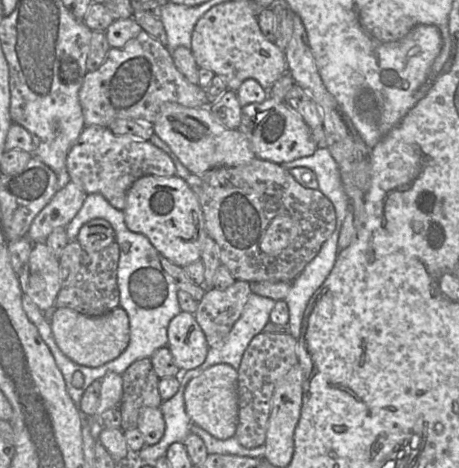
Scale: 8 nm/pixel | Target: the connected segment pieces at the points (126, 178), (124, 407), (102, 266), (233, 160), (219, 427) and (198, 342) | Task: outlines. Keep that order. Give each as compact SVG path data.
M86 126L83 129L68 153L66 169L70 180L86 194L100 194L111 206L121 211L125 209L127 192L135 181L144 176L173 177L176 173L172 158L150 141L115 135L108 128L101 126Z
M144 358L132 363L122 374L123 395L118 409L121 414L120 430L136 429L140 413L145 408L160 408L160 378L151 360Z
M77 240L70 241L58 258L61 272L61 288L55 308L69 308L89 317L102 316L119 307L117 268L120 248L112 243L97 252L86 252Z
M165 103L153 124L154 135L170 148L177 160L192 174L201 175L215 168L237 167L253 161L256 156L245 136L238 130L221 125L208 107L187 108Z
M217 364L191 379L184 390L187 415L192 424L219 440L233 437L238 423L237 369L229 364Z
M180 312L168 325L167 348L180 371L200 366L206 359L209 345L192 313Z

